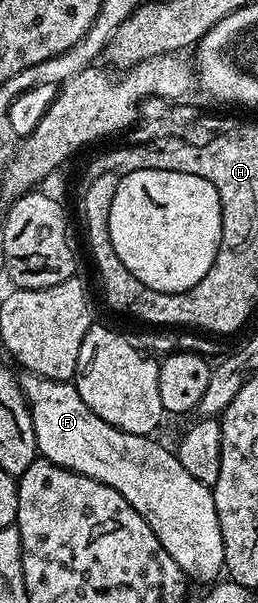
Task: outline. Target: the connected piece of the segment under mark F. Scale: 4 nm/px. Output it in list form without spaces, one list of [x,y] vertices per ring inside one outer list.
[[[29,372],[23,373],[20,381],[32,416],[38,453],[45,461],[116,488],[144,516],[164,552],[176,560],[187,579],[210,584],[219,577],[218,573],[223,573],[226,557],[214,491],[186,471],[171,447],[169,450],[161,446],[157,437],[124,432],[110,426],[108,420],[100,420],[80,400],[73,381],[53,382]]]

